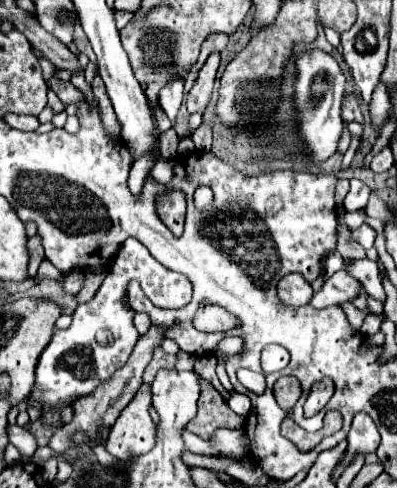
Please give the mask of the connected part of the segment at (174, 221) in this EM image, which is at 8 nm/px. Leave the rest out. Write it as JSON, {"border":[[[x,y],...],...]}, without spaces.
{"border":[[[168,190],[156,198],[156,212],[162,222],[172,230],[172,234],[180,236],[186,214],[186,196],[182,190]]]}

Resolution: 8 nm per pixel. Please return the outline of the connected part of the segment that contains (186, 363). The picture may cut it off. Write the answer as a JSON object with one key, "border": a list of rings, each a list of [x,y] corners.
{"border":[[[184,351],[178,352],[178,362],[176,362],[176,370],[193,370],[196,356],[192,356]]]}

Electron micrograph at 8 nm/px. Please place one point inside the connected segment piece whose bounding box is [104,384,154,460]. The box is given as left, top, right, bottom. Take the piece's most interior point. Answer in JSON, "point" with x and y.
{"point":[133,434]}

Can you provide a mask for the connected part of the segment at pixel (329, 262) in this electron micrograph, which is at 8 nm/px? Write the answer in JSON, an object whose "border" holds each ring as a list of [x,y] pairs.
{"border":[[[337,251],[331,253],[324,261],[324,272],[323,278],[327,280],[334,273],[345,267],[344,259]]]}

